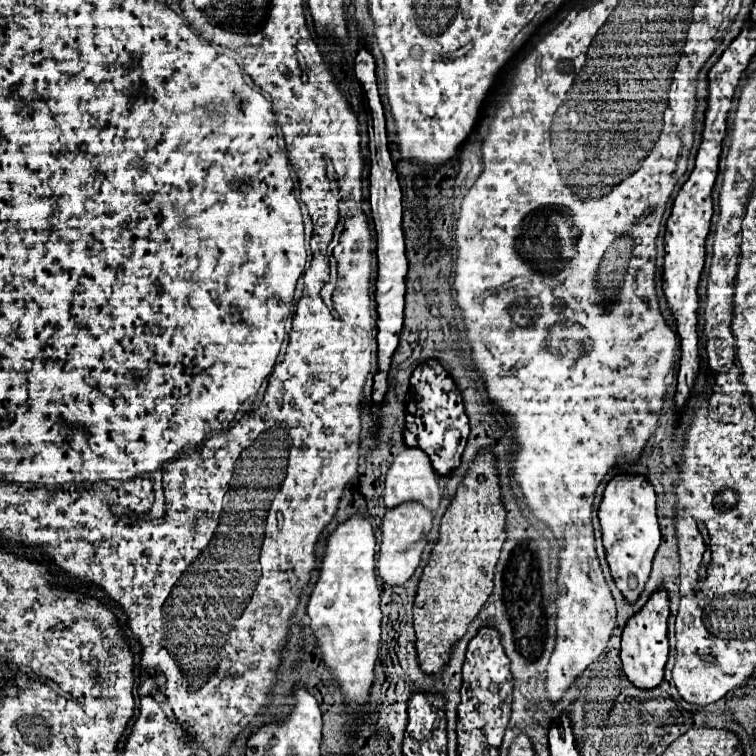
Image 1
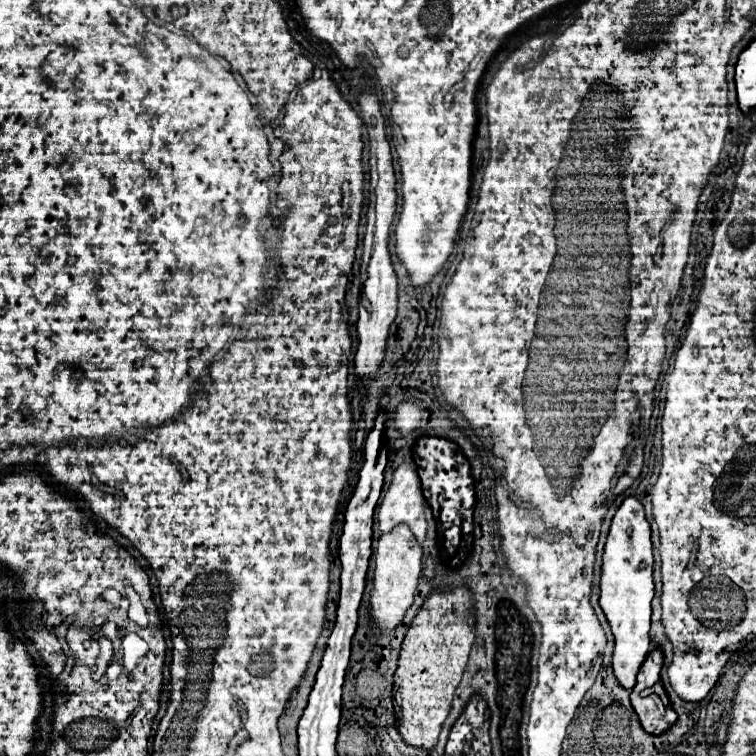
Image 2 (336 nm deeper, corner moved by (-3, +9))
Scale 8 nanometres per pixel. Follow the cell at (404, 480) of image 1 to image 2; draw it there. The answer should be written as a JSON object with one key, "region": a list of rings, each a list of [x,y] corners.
{"region":[[[403,463],[395,469],[389,491],[383,495],[379,503],[377,521],[381,533],[387,533],[393,527],[405,523],[413,531],[415,539],[423,543],[427,531],[425,499],[419,475],[413,465]]]}

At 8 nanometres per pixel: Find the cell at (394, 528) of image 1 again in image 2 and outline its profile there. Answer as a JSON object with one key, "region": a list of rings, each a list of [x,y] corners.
{"region":[[[397,525],[393,531],[385,533],[377,541],[375,553],[375,579],[371,591],[371,619],[375,623],[375,635],[391,633],[405,617],[407,609],[413,605],[417,583],[423,569],[423,553],[413,533],[405,525]]]}

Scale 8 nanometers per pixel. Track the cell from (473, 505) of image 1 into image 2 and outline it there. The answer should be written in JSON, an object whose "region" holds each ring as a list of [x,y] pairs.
{"region":[[[457,587],[453,591],[433,591],[413,619],[399,655],[399,667],[393,677],[395,725],[403,741],[411,747],[431,751],[437,745],[439,731],[449,715],[453,693],[461,683],[469,651],[475,641],[475,617],[471,591]]]}

